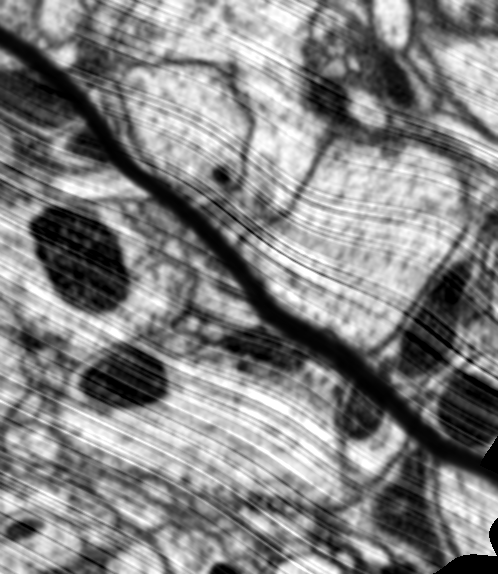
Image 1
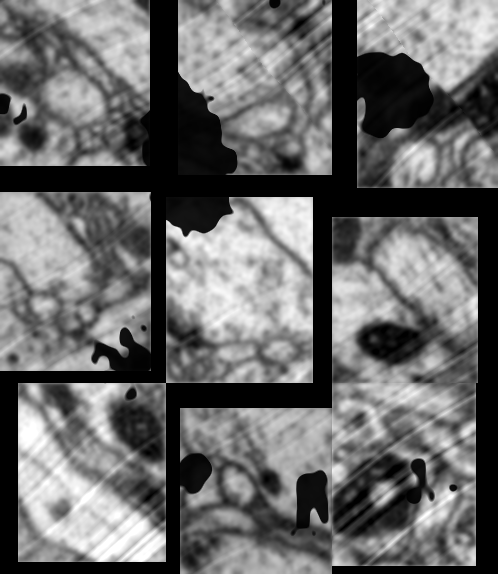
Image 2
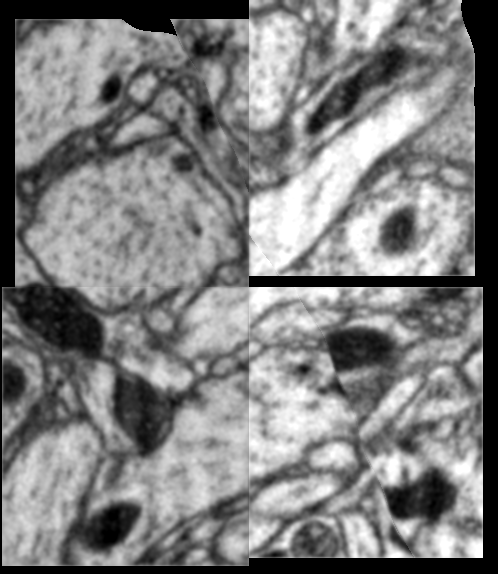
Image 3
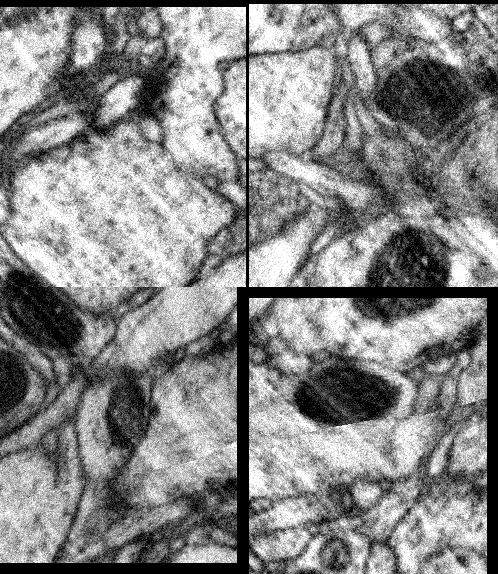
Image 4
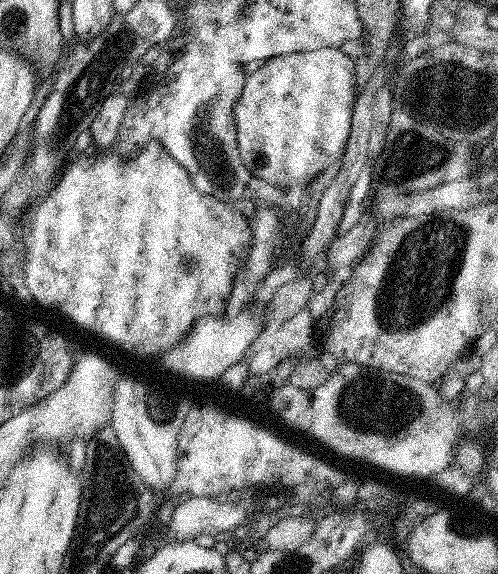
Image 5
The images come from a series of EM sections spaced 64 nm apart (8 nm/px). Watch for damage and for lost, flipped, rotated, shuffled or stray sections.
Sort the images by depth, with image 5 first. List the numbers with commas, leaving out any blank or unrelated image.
5, 1, 4, 3, 2

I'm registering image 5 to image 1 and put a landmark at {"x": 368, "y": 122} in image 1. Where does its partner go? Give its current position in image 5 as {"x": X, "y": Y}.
{"x": 118, "y": 123}

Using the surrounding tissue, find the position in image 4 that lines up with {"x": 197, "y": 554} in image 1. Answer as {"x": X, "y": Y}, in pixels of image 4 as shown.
{"x": 339, "y": 558}

